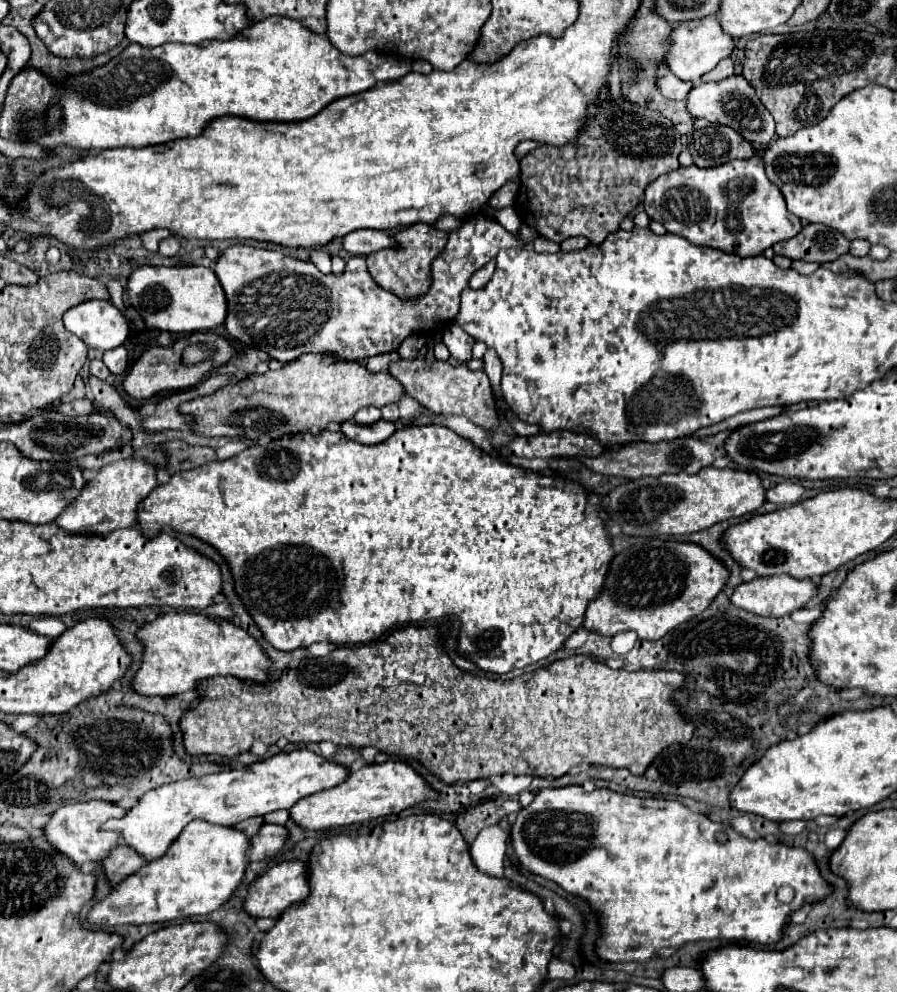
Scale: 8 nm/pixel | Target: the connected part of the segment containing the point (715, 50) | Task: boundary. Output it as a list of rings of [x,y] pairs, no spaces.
[[[715,16],[699,18],[699,20],[693,20],[693,22],[681,22],[673,28],[673,32],[669,36],[669,52],[665,54],[665,66],[679,80],[699,82],[699,78],[705,72],[713,70],[713,66],[717,66],[719,60],[729,58],[733,48],[735,48],[733,38],[721,30],[719,20]]]

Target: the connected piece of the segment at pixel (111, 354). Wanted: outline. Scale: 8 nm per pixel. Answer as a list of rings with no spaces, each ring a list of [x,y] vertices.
[[[119,346],[119,348],[105,352],[103,362],[111,370],[111,374],[123,374],[127,370],[127,350],[123,346]]]

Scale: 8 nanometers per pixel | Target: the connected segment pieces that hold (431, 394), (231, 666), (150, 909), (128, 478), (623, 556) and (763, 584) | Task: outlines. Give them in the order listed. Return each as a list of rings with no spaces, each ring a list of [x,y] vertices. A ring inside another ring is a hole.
[[[399,358],[395,362],[389,362],[389,374],[401,382],[405,394],[415,398],[421,406],[425,406],[433,414],[465,416],[485,430],[495,430],[499,426],[499,410],[495,406],[495,396],[489,386],[487,374],[481,370],[469,370],[465,366],[455,368],[443,360],[429,362],[425,358],[411,360]]]
[[[197,612],[161,614],[157,620],[147,622],[137,630],[137,640],[143,644],[143,660],[131,686],[143,696],[167,698],[193,690],[199,680],[213,676],[265,682],[271,664],[267,654],[243,628],[223,618],[211,618]]]
[[[193,820],[161,858],[141,866],[97,902],[89,910],[87,922],[95,926],[139,926],[209,914],[221,908],[239,886],[247,868],[247,848],[249,838],[243,832]]]
[[[129,458],[107,464],[91,482],[85,484],[77,502],[73,502],[73,506],[69,506],[55,524],[69,534],[109,534],[113,530],[131,528],[137,524],[137,502],[141,502],[155,486],[155,464],[147,460]]]
[[[673,540],[637,542],[613,556],[613,562],[609,564],[609,574],[605,576],[605,586],[601,588],[601,596],[597,594],[597,598],[589,602],[585,622],[581,624],[581,628],[601,636],[615,636],[617,632],[631,630],[639,636],[639,640],[659,640],[669,630],[701,614],[721,592],[727,578],[729,578],[727,568],[697,544],[673,542]]]
[[[779,574],[777,578],[755,578],[751,582],[739,584],[733,590],[729,600],[733,602],[733,606],[737,606],[745,612],[759,614],[759,616],[789,616],[791,612],[803,608],[805,602],[815,594],[817,594],[817,586],[813,580],[809,580],[809,578],[797,580],[797,578],[789,578],[785,574]]]

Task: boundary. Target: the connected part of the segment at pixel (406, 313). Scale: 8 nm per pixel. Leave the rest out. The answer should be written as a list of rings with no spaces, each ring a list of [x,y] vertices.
[[[477,214],[465,220],[457,232],[449,234],[449,242],[443,254],[435,258],[431,290],[419,300],[401,300],[393,296],[391,292],[383,290],[381,286],[377,286],[367,272],[365,260],[357,256],[347,262],[345,272],[341,276],[335,276],[335,274],[325,276],[313,266],[313,262],[303,262],[303,260],[283,256],[281,252],[273,252],[273,250],[237,244],[237,246],[227,248],[221,254],[221,258],[215,262],[215,274],[227,296],[227,318],[223,326],[241,344],[259,348],[267,352],[271,358],[279,360],[281,364],[293,362],[301,354],[307,354],[307,352],[331,354],[333,358],[341,358],[347,362],[351,360],[357,362],[361,358],[371,358],[375,354],[393,352],[411,334],[423,332],[425,336],[427,334],[437,336],[439,330],[451,324],[455,314],[459,312],[459,294],[469,284],[471,274],[483,268],[489,260],[493,260],[499,254],[499,250],[525,248],[525,244],[533,242],[535,238],[537,238],[537,232],[529,230],[529,226],[521,226],[519,236],[513,236],[499,222],[495,222],[493,218],[487,218],[485,214]]]

